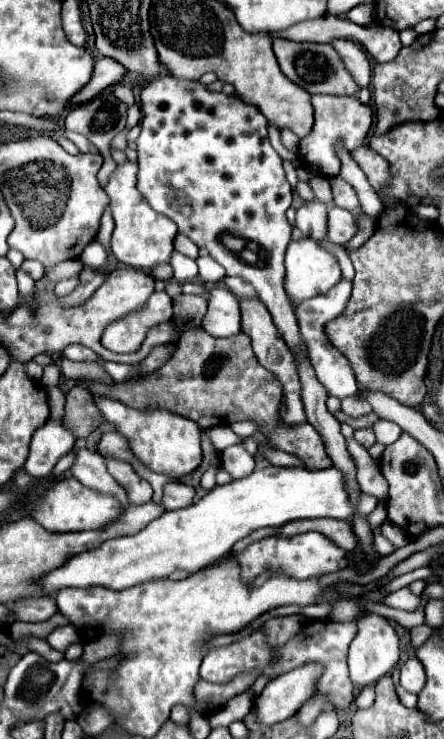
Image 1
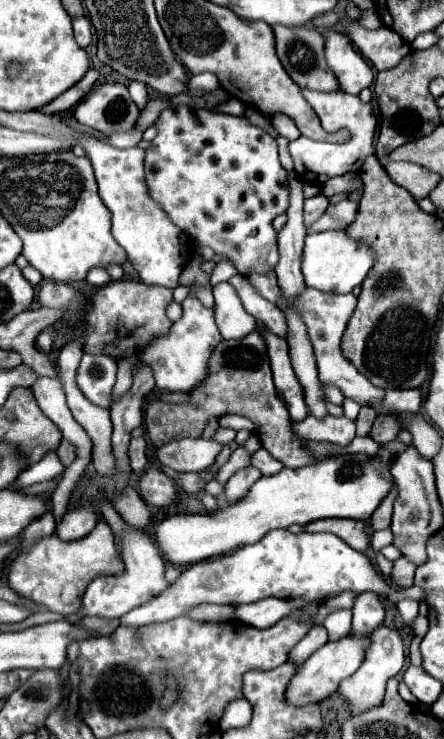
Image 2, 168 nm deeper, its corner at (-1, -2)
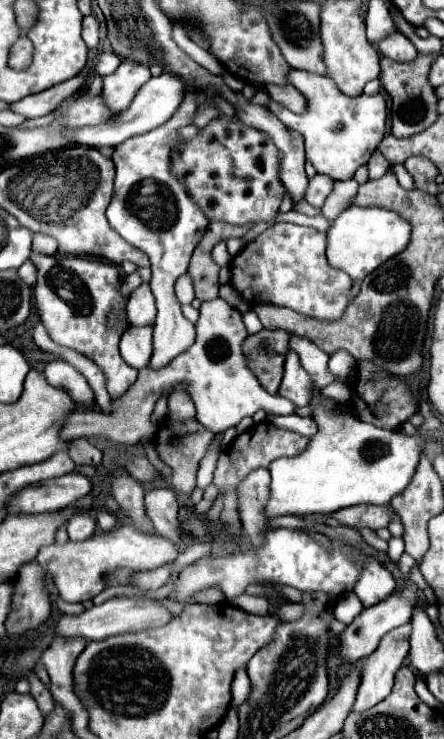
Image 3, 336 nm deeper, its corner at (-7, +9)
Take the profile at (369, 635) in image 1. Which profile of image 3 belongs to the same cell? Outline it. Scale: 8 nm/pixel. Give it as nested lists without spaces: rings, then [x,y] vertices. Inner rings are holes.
[[[411,624],[393,628],[381,638],[379,648],[363,660],[361,686],[353,704],[355,712],[365,712],[391,694],[395,672],[401,668],[409,652]]]

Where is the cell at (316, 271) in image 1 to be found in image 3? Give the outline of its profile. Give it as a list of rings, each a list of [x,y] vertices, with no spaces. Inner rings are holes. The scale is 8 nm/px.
[[[347,208],[333,220],[327,232],[327,260],[331,266],[347,272],[353,280],[363,280],[383,262],[397,256],[411,240],[411,224],[397,212],[385,208]]]

